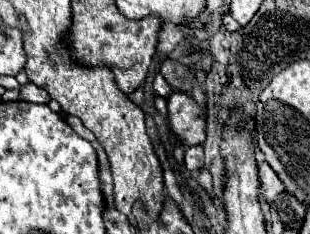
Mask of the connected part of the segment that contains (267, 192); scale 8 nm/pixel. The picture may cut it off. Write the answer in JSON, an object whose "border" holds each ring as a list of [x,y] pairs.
{"border":[[[267,162],[259,164],[259,182],[261,182],[261,194],[267,202],[273,202],[285,190],[283,182],[277,178],[277,174],[271,170]]]}

